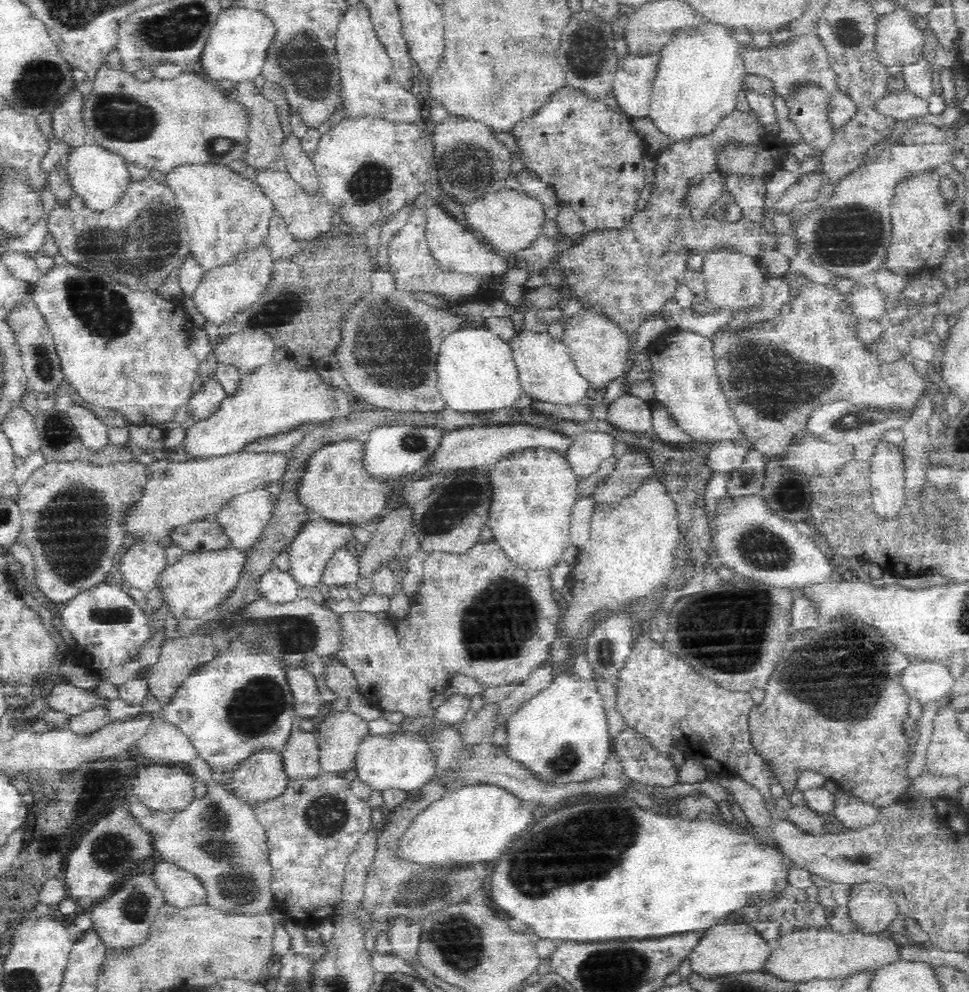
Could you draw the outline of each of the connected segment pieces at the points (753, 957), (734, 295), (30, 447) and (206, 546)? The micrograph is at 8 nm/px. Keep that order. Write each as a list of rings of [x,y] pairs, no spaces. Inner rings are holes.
[[[744,921],[723,922],[702,931],[700,940],[691,948],[688,956],[693,971],[703,976],[762,971],[767,966],[772,945],[756,928]]]
[[[710,252],[703,255],[701,268],[706,284],[704,299],[723,307],[738,309],[753,305],[759,301],[760,285],[764,280],[758,267],[753,263],[753,257],[738,252]]]
[[[14,401],[6,411],[2,423],[1,428],[8,436],[18,457],[25,459],[28,454],[41,448],[35,417],[20,406],[18,401]]]
[[[200,519],[189,523],[180,523],[172,527],[167,535],[171,544],[179,546],[184,551],[195,553],[225,549],[231,546],[230,537],[218,521],[208,522]]]

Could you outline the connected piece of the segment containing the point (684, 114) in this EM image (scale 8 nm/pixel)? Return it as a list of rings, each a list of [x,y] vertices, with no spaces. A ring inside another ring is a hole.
[[[714,23],[702,26],[700,32],[680,34],[660,51],[659,72],[652,84],[649,102],[649,115],[662,132],[670,135],[675,142],[712,132],[715,126],[728,114],[736,104],[736,92],[742,88],[742,78],[746,73],[737,55],[740,48],[735,39],[729,36],[728,29]]]

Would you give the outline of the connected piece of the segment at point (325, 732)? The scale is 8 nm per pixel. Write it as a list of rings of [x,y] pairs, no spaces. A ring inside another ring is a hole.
[[[330,710],[319,725],[319,770],[343,774],[355,768],[357,746],[360,739],[367,735],[372,725],[362,716],[351,712]]]

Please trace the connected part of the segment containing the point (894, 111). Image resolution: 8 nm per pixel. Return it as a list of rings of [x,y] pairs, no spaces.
[[[907,89],[896,90],[876,102],[878,110],[898,120],[924,116],[929,113],[929,99]]]

